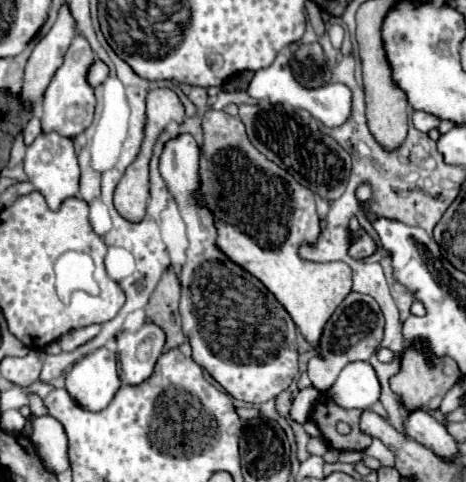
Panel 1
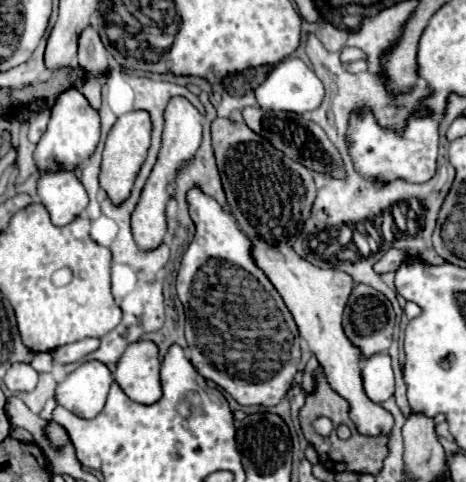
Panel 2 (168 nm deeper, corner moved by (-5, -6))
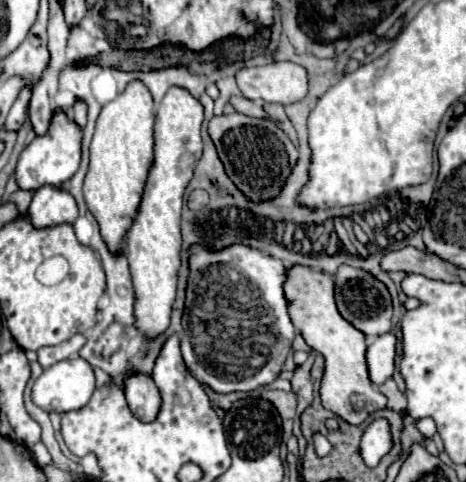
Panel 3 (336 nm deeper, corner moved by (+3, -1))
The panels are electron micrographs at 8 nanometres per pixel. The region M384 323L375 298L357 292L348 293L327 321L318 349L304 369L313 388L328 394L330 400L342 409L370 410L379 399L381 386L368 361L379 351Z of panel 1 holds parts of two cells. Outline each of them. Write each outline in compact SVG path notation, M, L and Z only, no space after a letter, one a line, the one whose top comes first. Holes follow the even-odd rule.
M357 292L348 293L327 321L319 338L318 349L304 369L313 388L325 393L335 384L345 365L356 361L368 362L370 357L379 351L384 335L384 323L385 319L375 298Z
M369 362L348 363L326 394L342 409L370 410L379 399L381 386Z

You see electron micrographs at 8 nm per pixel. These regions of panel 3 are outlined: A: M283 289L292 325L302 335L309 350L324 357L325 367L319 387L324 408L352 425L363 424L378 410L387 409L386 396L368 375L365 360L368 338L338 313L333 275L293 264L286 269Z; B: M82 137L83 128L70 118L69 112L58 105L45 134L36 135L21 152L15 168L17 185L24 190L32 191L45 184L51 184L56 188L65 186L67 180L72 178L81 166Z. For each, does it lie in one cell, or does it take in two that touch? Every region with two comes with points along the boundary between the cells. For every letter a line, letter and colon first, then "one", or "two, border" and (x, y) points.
A: one
B: one

